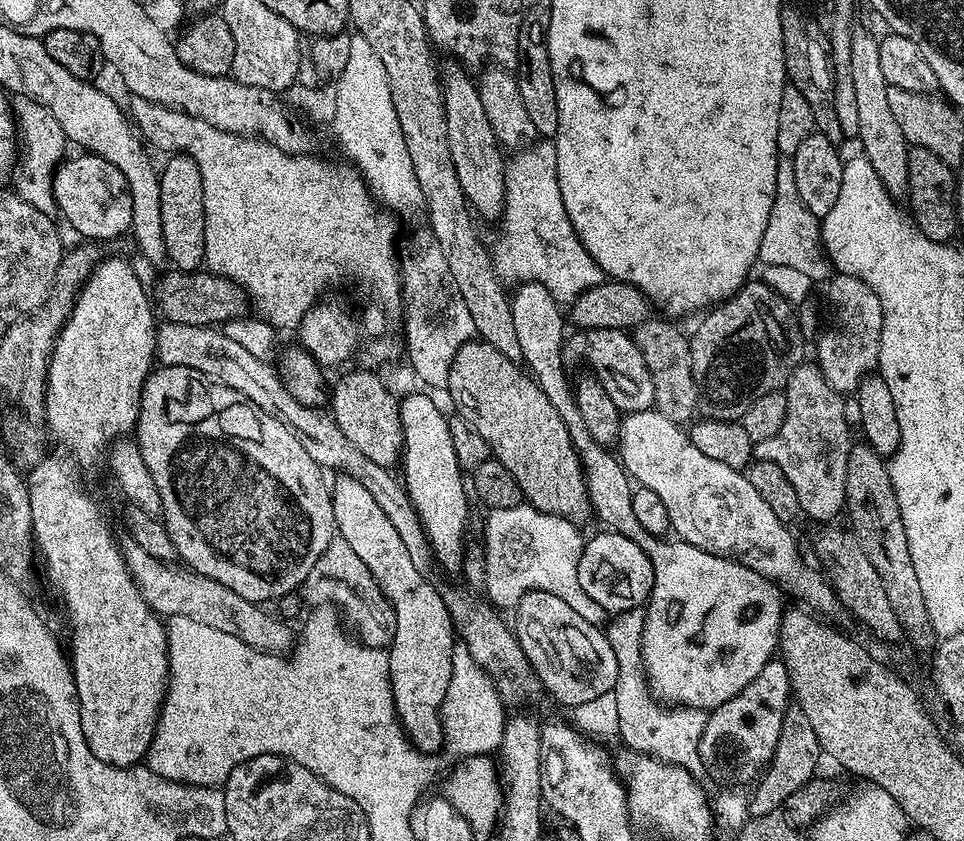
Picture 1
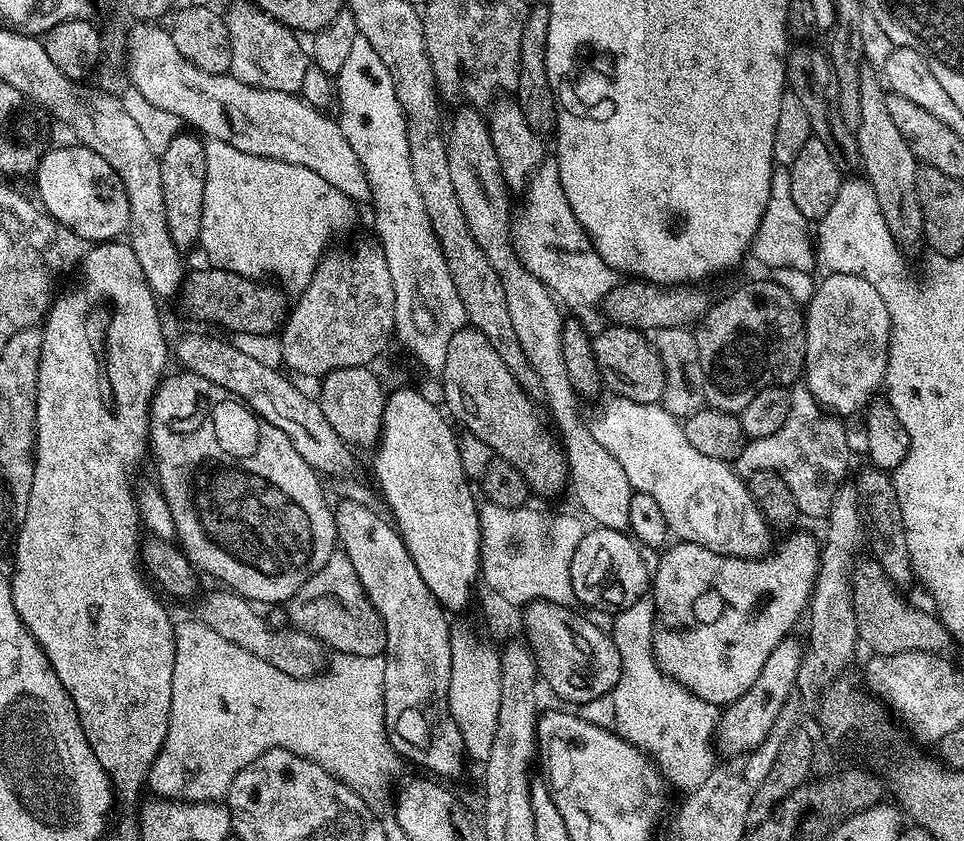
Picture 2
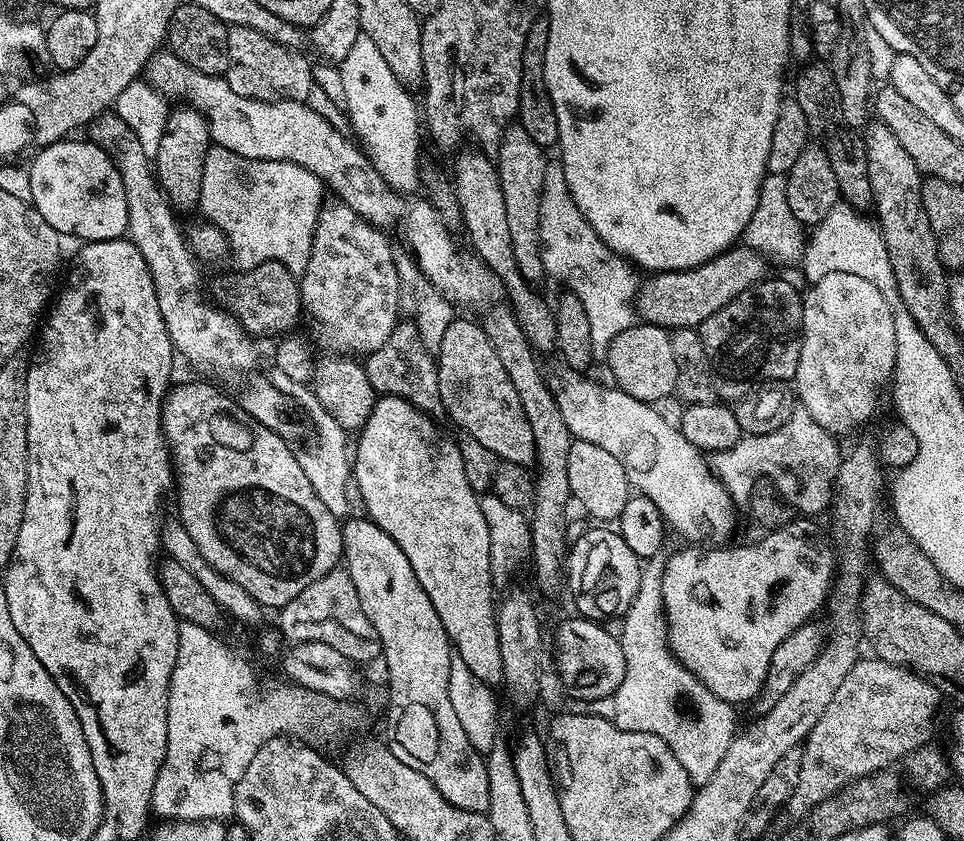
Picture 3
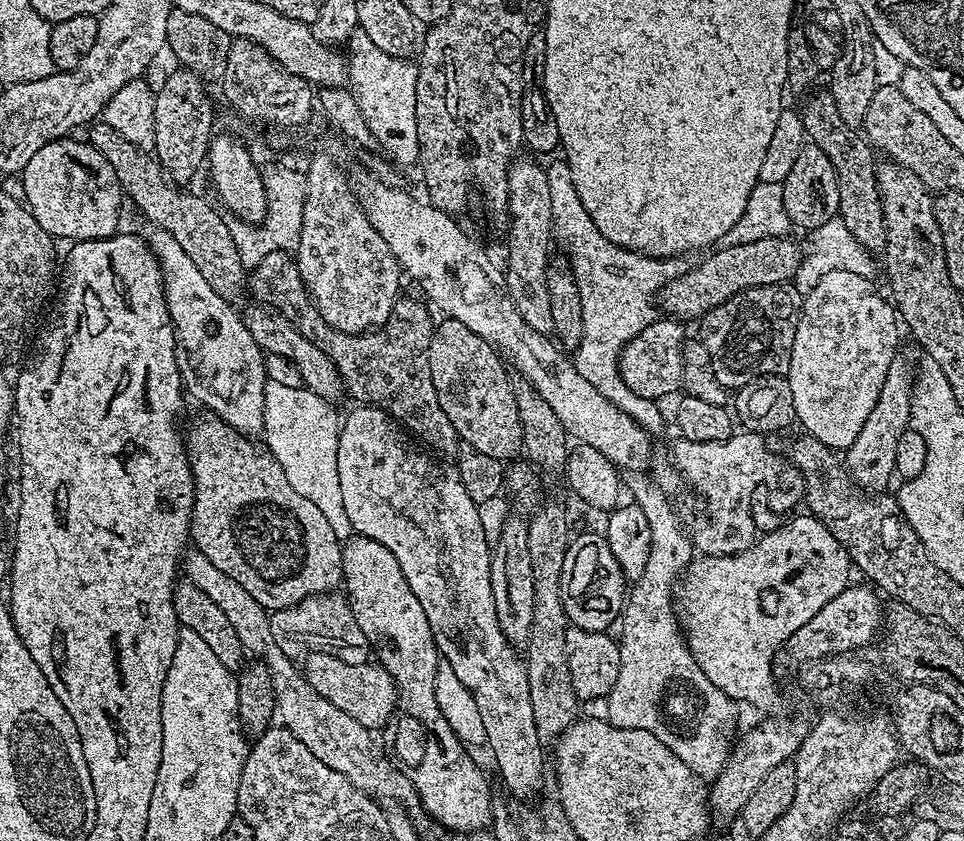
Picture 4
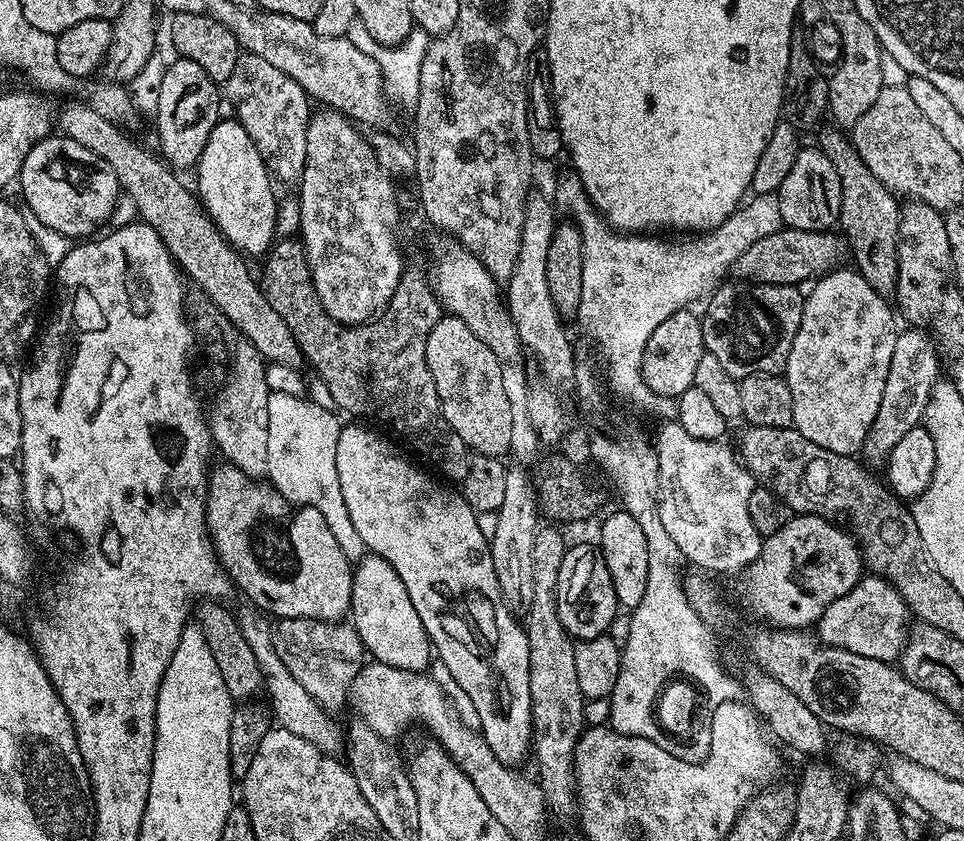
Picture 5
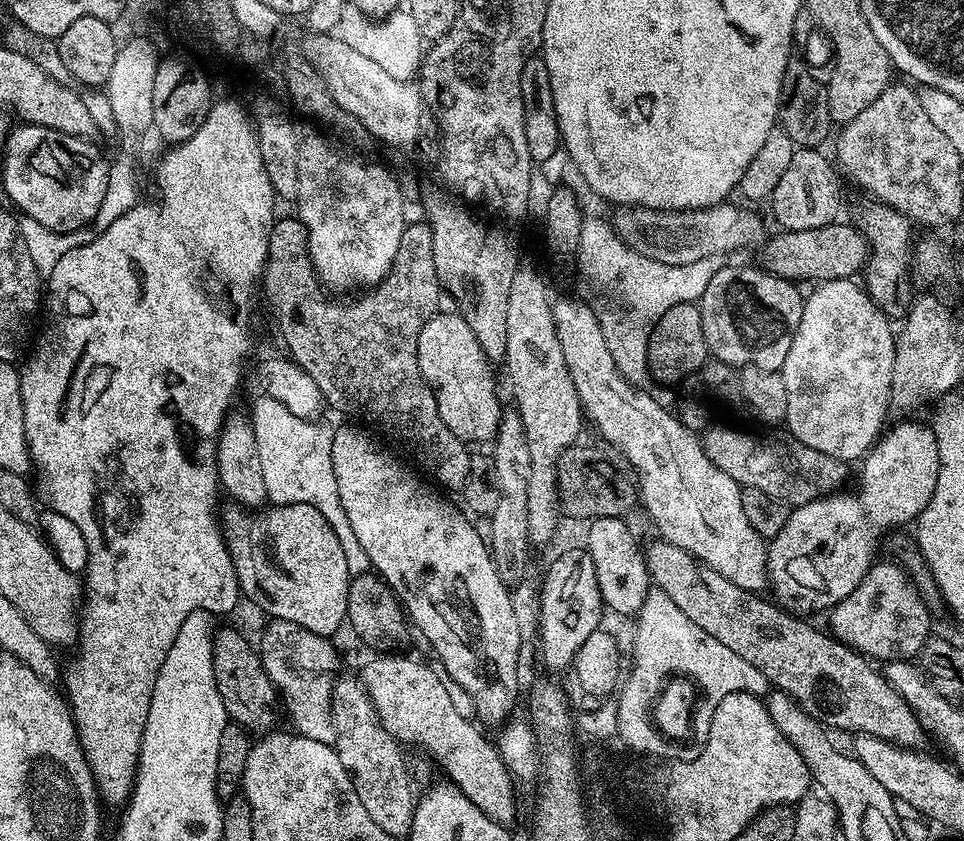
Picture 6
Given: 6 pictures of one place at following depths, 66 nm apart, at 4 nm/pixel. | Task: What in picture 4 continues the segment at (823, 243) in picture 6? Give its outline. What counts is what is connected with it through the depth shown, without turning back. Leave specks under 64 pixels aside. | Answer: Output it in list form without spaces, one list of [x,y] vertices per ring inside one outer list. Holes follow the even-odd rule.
[[[758,238],[758,242],[742,242],[738,246],[720,246],[709,251],[701,262],[700,268],[689,267],[678,278],[670,281],[658,297],[658,304],[664,308],[669,317],[681,321],[695,321],[704,316],[714,306],[722,306],[726,298],[734,298],[742,290],[750,290],[754,286],[774,286],[795,281],[798,266],[804,257],[801,245],[796,245],[792,238]]]

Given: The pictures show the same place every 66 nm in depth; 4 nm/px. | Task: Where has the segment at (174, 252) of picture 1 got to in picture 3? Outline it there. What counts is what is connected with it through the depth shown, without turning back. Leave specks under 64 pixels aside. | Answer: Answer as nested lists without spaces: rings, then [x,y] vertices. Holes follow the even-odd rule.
[[[176,106],[169,111],[162,142],[154,157],[154,173],[159,188],[173,209],[188,212],[200,203],[204,189],[204,167],[210,147],[208,122],[198,110]]]

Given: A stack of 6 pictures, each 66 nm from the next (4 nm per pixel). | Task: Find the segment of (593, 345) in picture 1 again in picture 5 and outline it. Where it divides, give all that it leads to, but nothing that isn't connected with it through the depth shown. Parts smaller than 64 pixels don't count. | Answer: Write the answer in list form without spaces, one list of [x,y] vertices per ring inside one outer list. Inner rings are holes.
[[[692,310],[675,312],[666,318],[666,322],[658,322],[658,330],[650,334],[642,354],[640,376],[646,386],[654,390],[654,394],[675,398],[693,387],[694,370],[698,368],[705,351],[700,316],[692,313]]]

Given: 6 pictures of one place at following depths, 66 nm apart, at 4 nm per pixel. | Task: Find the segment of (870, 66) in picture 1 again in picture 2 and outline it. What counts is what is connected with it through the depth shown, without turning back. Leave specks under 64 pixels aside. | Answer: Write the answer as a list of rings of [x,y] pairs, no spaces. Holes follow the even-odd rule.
[[[876,68],[864,72],[858,82],[858,111],[862,118],[854,131],[863,179],[874,190],[874,198],[878,198],[878,210],[882,210],[882,218],[886,218],[890,234],[901,249],[909,250],[916,243],[919,245],[924,235],[922,206],[918,202],[916,185],[918,161],[886,110],[886,88]]]

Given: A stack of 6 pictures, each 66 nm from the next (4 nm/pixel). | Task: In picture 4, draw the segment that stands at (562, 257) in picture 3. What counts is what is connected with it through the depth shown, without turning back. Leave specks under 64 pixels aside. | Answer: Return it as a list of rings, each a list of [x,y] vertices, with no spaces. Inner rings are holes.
[[[557,158],[546,168],[546,182],[550,186],[550,210],[552,211],[552,234],[557,245],[562,247],[563,255],[568,257],[568,266],[572,268],[574,278],[577,279],[578,288],[582,296],[582,313],[586,329],[582,333],[582,340],[578,351],[574,356],[574,363],[578,374],[602,394],[614,406],[622,409],[629,407],[630,402],[637,399],[634,390],[626,386],[620,373],[620,352],[646,326],[650,326],[658,319],[658,297],[663,288],[674,278],[678,278],[683,272],[688,271],[690,264],[684,256],[647,256],[641,252],[635,252],[629,248],[618,246],[610,242],[594,226],[590,214],[586,214],[586,206],[582,206],[582,198],[578,198],[578,190],[574,190],[574,178],[570,174],[570,166],[567,160]]]

